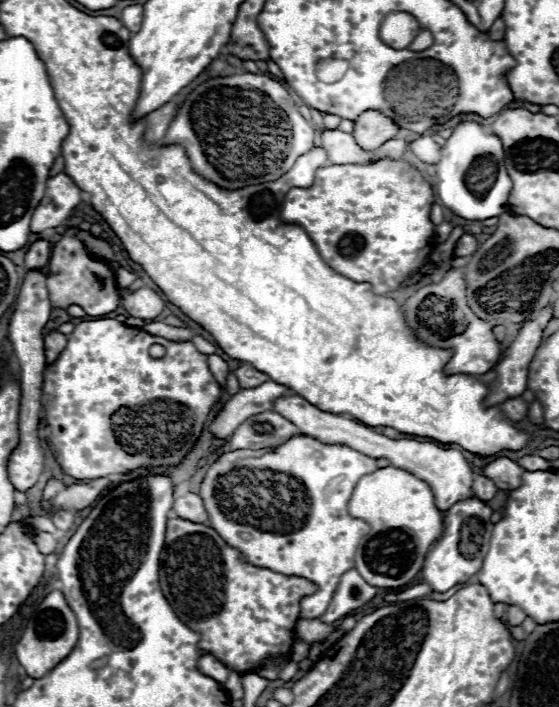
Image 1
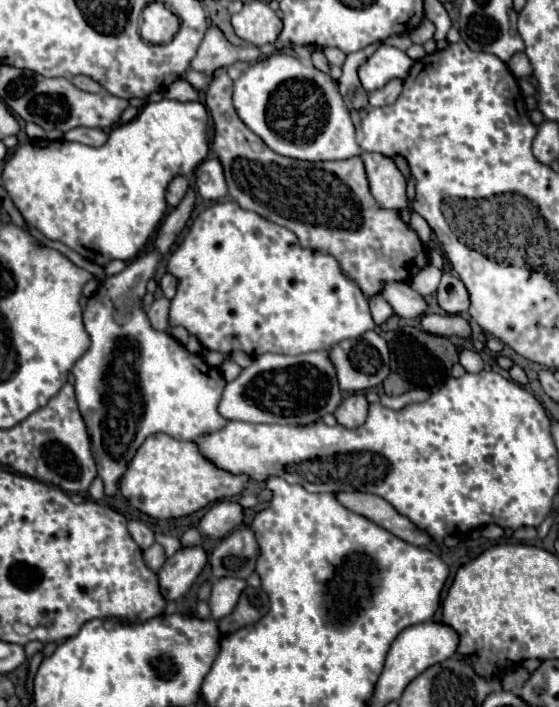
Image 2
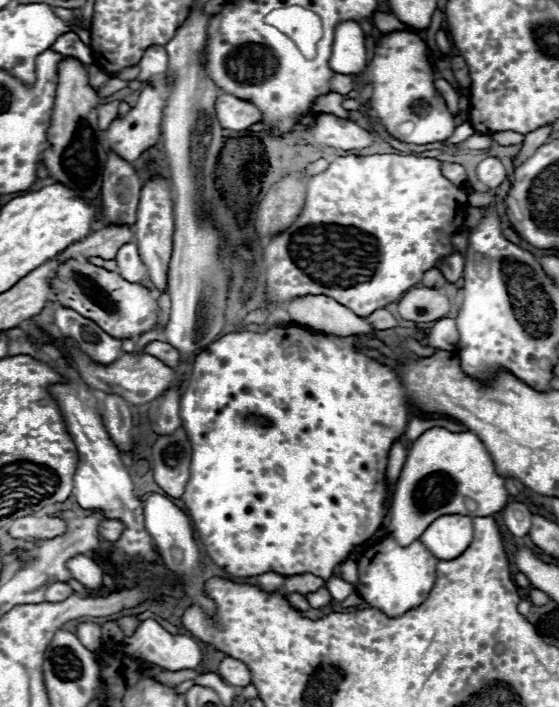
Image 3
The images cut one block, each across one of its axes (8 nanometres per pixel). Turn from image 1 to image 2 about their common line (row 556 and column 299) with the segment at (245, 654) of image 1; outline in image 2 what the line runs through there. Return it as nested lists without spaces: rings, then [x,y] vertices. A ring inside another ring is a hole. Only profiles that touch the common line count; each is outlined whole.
[[[226,68],[214,72],[214,80],[206,90],[206,106],[214,120],[212,150],[224,168],[234,202],[292,230],[304,248],[334,256],[342,274],[356,282],[366,298],[380,294],[384,282],[410,282],[430,264],[428,248],[424,244],[420,248],[418,234],[402,222],[398,210],[380,210],[376,206],[360,156],[312,164],[276,154],[238,118],[232,106],[232,80]]]

